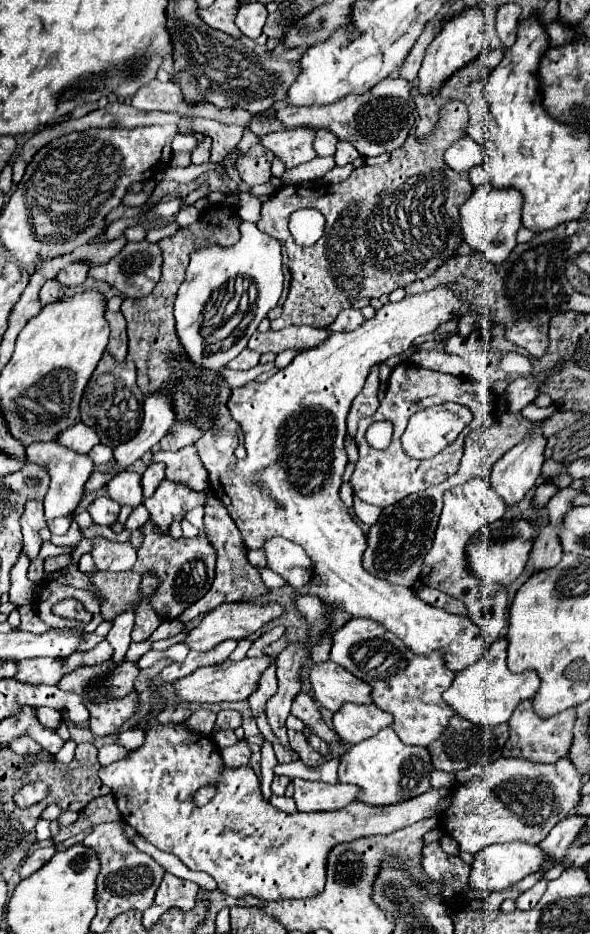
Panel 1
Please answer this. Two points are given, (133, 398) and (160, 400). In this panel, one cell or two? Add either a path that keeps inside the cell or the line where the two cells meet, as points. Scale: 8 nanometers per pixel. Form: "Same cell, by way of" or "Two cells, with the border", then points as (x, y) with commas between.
Two cells, with the border (113, 449), (120, 444), (124, 444), (124, 442), (129, 442), (137, 434), (143, 422), (143, 407), (146, 396)

